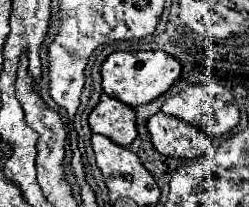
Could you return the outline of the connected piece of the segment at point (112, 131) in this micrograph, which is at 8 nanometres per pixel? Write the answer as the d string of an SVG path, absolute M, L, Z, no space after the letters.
M101 94L99 104L89 114L89 126L119 146L129 146L137 138L135 110L107 94Z

